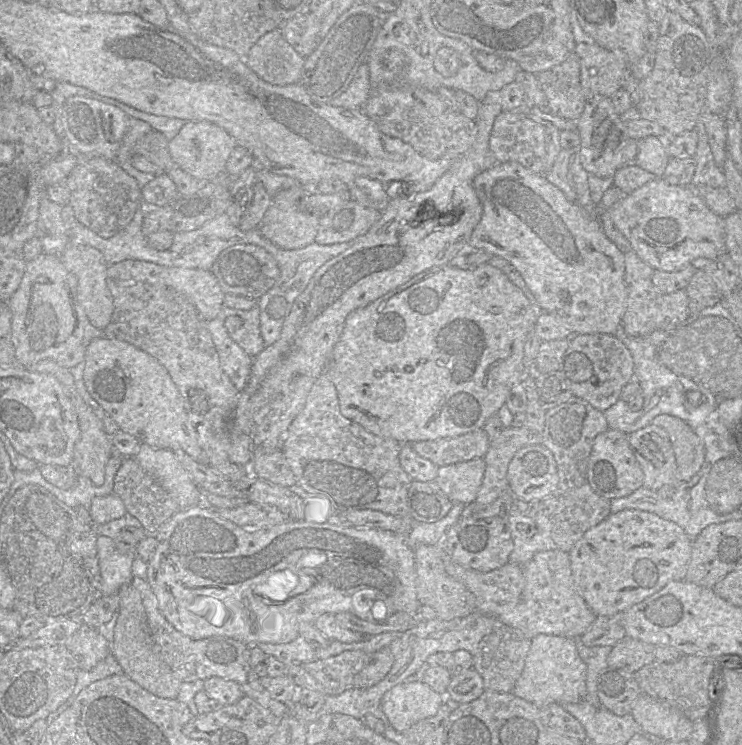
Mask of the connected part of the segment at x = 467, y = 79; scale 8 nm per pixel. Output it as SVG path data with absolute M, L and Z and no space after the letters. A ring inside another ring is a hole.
M469 45L467 47L463 53L458 53L458 70L451 76L443 76L441 87L466 91L481 101L488 92L515 81L522 71L514 59L507 59L502 70L487 71L476 60L476 51Z

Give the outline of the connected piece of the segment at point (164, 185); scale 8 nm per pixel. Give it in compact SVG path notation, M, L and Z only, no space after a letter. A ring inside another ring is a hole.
M163 173L141 188L141 211L148 213L151 209L170 205L180 198L175 182L167 173Z

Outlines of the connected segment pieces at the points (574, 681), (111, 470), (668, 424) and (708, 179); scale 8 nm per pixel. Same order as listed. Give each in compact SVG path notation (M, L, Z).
M538 634L531 639L530 644L523 671L512 689L512 694L536 706L577 703L585 699L587 666L578 654L575 640Z
M118 454L111 456L105 468L104 483L99 486L82 476L79 476L75 485L68 490L61 490L50 483L43 486L47 487L64 504L74 509L75 513L84 520L85 525L97 525L92 521L88 509L94 498L113 492L113 480L123 459Z
M658 415L652 424L663 428L668 434L676 459L677 482L689 481L700 470L705 459L701 438L684 420L675 416Z
M699 120L694 130L698 134L698 145L694 155L696 170L691 184L687 187L710 186L713 188L725 188L725 175L714 161L704 125Z

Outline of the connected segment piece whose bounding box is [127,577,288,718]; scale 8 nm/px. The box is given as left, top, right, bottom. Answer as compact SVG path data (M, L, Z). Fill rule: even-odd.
M133 577L127 583L136 588L142 598L146 611L148 627L152 639L154 653L170 667L174 675L182 682L206 680L220 677L239 684L245 696L257 701L269 709L276 717L288 715L288 706L273 699L270 693L261 685L260 678L251 673L249 665L250 647L248 644L231 637L214 636L203 639L192 639L178 631L159 611L157 599L146 579Z

